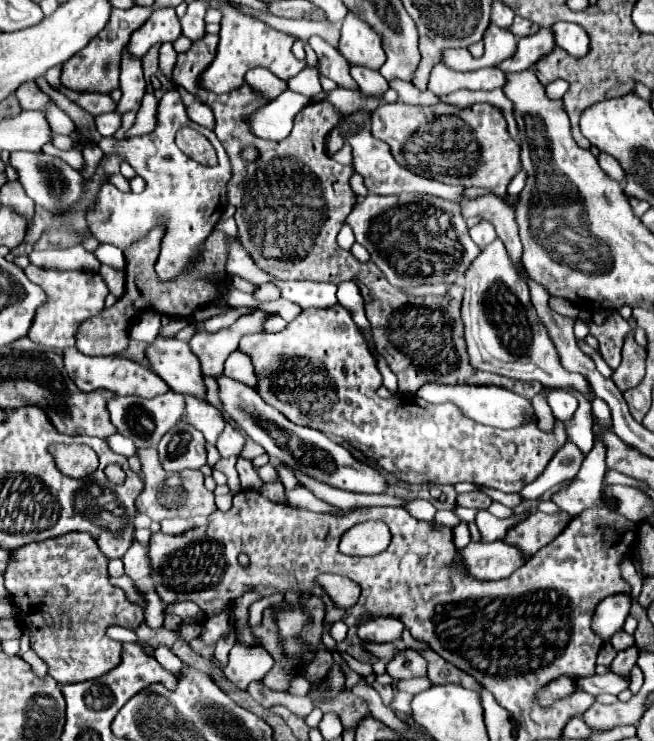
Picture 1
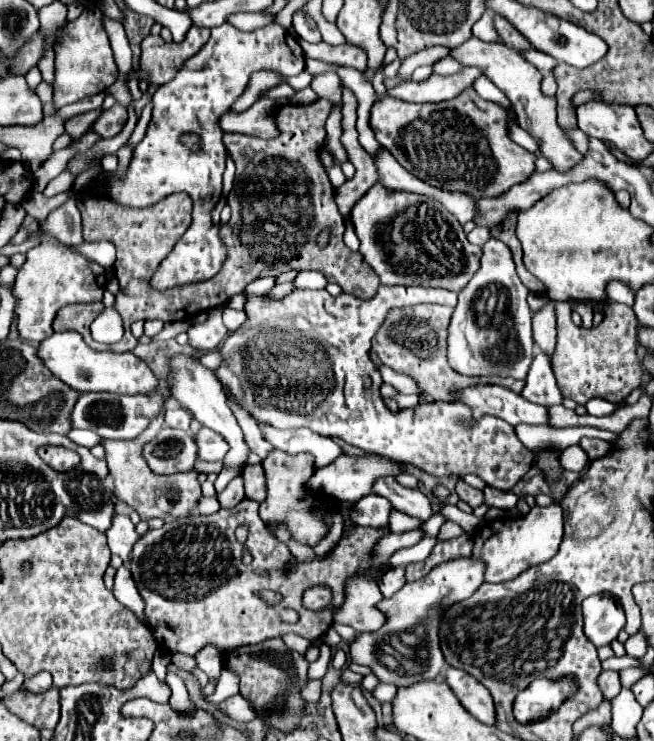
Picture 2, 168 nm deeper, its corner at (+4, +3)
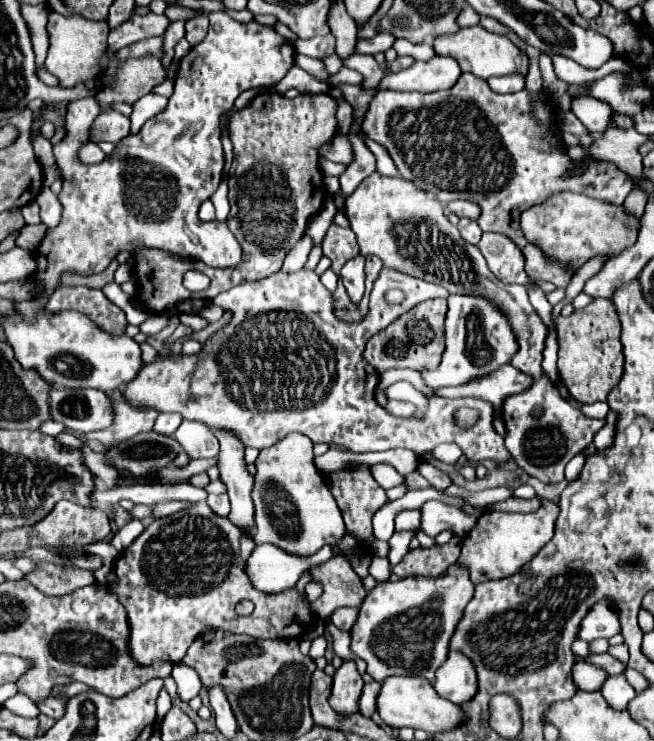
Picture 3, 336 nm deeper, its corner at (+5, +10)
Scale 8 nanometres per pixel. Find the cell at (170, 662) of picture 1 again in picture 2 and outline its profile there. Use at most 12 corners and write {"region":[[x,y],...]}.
{"region":[[167,673],[171,689],[169,705],[179,715],[193,709],[183,681],[175,673]]}

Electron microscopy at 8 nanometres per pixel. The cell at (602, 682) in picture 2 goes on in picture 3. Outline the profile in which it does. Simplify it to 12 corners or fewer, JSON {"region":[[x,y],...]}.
{"region":[[586,660],[572,670],[576,686],[598,692],[608,678],[604,668]]}

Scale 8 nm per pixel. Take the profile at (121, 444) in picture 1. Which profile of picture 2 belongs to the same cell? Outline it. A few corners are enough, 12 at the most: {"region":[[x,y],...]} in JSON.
{"region":[[73,429],[67,437],[83,447],[99,443],[97,433]]}

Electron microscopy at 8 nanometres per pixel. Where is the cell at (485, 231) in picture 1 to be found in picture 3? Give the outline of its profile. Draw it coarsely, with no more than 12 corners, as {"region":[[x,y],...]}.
{"region":[[476,222],[460,230],[468,244],[478,244],[482,230]]}

